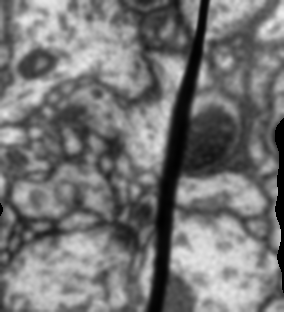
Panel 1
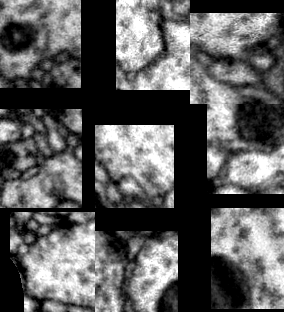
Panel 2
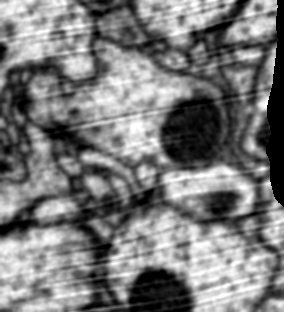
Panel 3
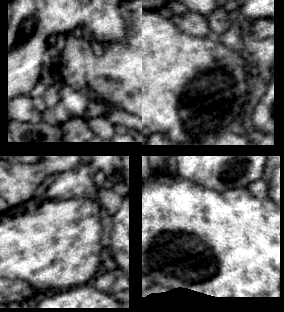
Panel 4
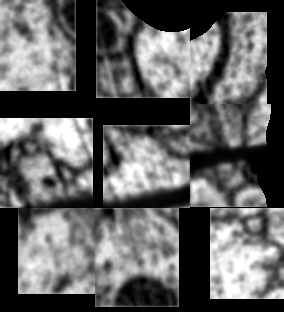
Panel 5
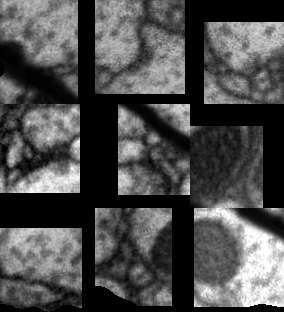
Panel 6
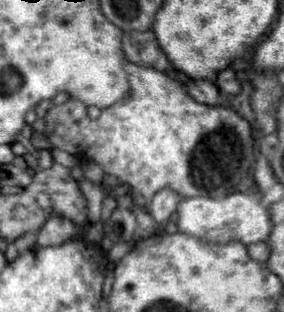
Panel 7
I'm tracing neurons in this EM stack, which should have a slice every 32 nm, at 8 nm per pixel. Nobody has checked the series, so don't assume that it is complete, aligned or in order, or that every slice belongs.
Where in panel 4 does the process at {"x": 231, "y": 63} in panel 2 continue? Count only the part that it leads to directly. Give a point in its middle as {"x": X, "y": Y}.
{"x": 194, "y": 25}

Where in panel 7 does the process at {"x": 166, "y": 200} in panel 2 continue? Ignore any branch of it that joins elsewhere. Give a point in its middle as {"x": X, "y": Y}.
{"x": 164, "y": 203}

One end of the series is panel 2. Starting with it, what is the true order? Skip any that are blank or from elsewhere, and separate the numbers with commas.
2, 1, 7, 5, 6, 3, 4

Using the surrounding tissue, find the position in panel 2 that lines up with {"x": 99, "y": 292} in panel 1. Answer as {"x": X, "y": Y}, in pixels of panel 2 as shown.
{"x": 95, "y": 305}

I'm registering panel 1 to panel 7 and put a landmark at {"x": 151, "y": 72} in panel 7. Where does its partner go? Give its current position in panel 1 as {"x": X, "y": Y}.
{"x": 171, "y": 54}

